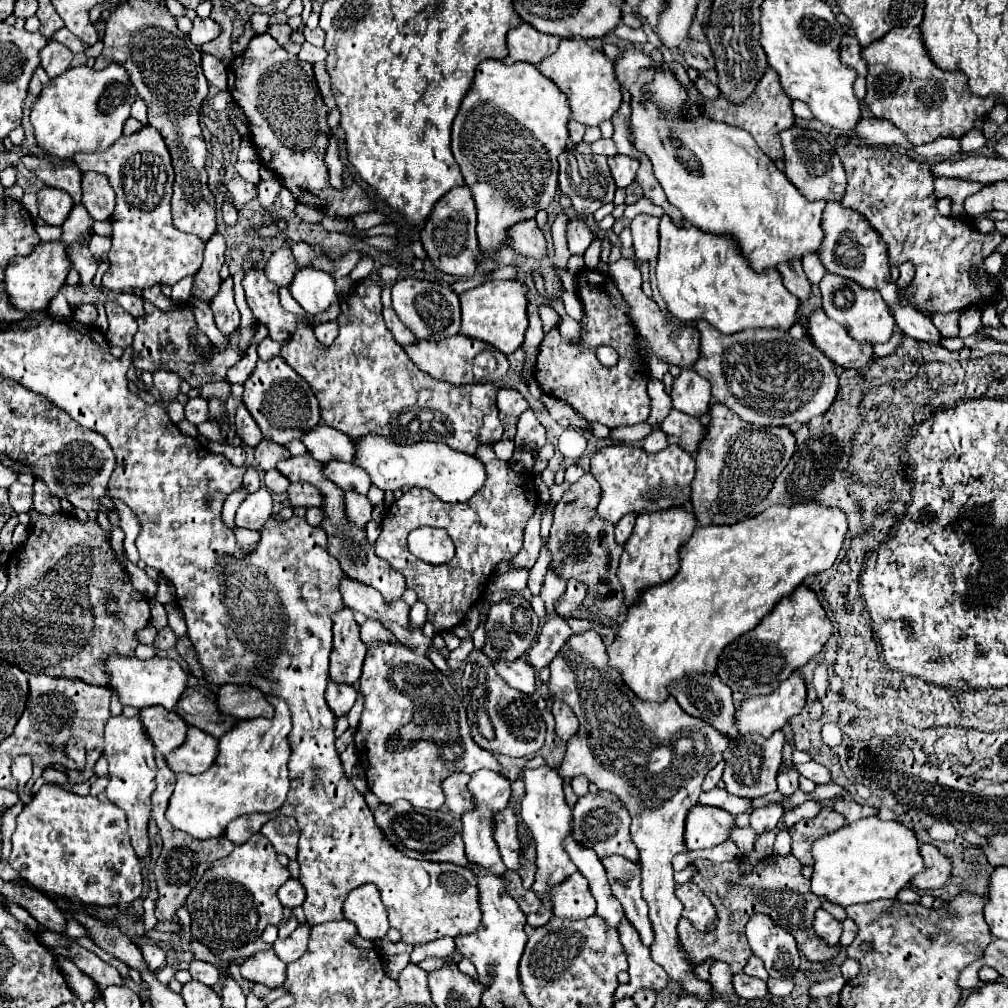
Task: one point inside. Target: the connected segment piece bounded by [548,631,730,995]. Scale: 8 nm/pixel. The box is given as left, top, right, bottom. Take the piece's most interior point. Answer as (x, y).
(653, 756)

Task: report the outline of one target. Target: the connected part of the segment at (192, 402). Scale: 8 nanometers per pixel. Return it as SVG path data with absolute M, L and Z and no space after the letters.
M196 397L196 399L188 399L184 403L184 415L190 423L198 425L198 423L204 423L208 419L208 407L206 407L206 399L202 397Z

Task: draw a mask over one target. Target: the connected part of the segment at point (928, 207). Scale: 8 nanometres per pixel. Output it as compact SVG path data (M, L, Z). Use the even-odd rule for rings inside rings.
M844 145L838 147L836 153L840 155L846 171L846 195L842 199L842 205L848 209L858 211L868 219L868 223L880 233L887 245L890 266L900 266L906 261L912 261L916 265L916 277L912 285L908 287L906 295L910 297L910 303L918 307L922 313L950 313L950 311L964 311L970 305L982 307L992 305L1000 297L1000 289L992 279L986 279L990 275L984 267L984 259L990 257L996 247L1004 241L1006 235L1000 231L980 233L974 225L970 225L968 217L944 217L936 209L938 197L934 195L934 177L930 171L930 165L924 161L916 161L904 153L890 151L886 147L864 147L864 145Z

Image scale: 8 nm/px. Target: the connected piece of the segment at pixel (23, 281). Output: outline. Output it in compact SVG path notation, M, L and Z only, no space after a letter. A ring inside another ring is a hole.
M48 241L40 243L30 255L26 257L16 257L10 261L6 269L6 293L10 297L10 303L18 311L40 311L46 309L52 301L52 297L60 291L60 287L66 283L66 275L72 269L70 259L66 255L64 243L58 241Z

